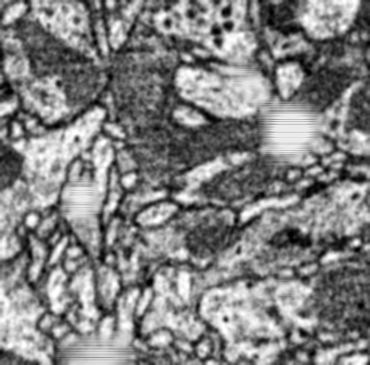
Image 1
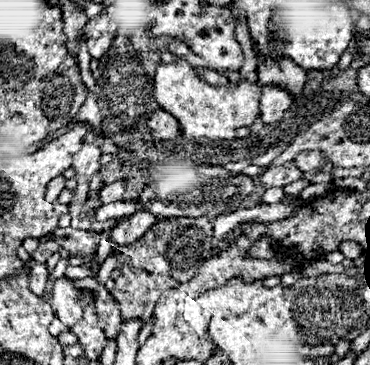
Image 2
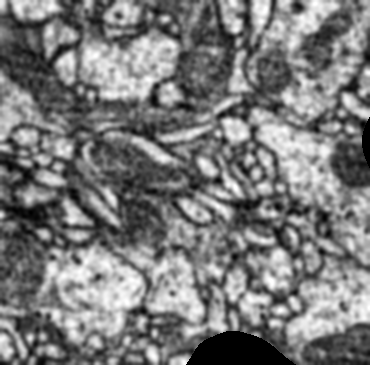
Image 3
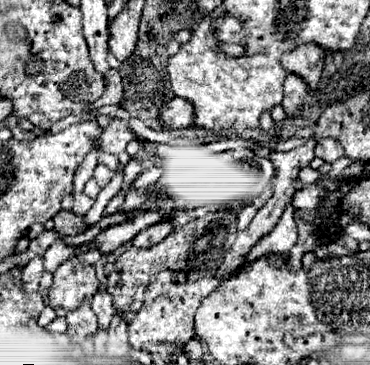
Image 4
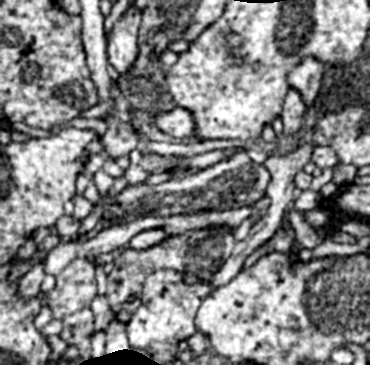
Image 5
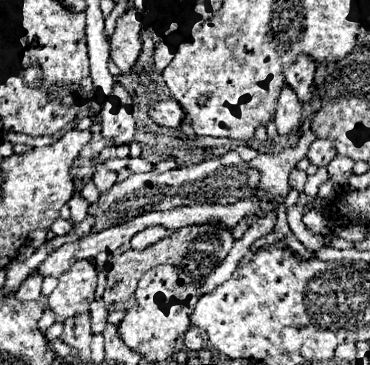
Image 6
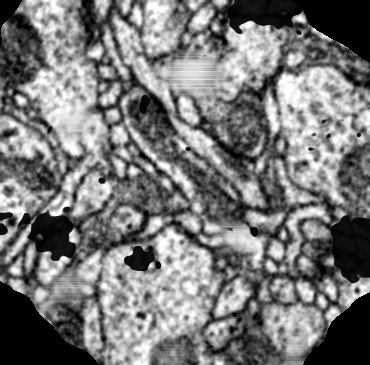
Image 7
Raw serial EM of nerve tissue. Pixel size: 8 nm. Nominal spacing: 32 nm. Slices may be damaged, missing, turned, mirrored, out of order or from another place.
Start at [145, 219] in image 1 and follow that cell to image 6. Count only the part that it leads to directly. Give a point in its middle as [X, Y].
[148, 237]

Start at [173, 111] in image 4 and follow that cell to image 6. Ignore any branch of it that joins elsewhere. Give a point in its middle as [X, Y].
[168, 114]

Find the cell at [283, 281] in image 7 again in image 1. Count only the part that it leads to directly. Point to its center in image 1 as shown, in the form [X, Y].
[320, 146]

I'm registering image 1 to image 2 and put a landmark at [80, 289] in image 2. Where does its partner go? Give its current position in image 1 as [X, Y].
[77, 271]

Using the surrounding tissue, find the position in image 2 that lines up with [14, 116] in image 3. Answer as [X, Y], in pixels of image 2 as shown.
[328, 142]

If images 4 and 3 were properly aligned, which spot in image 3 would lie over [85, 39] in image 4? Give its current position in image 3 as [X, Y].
[267, 23]

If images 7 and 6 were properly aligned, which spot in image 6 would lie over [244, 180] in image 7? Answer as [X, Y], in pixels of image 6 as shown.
[234, 214]

